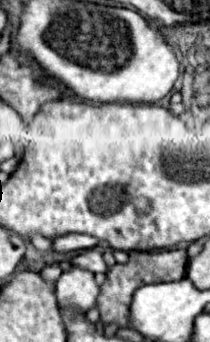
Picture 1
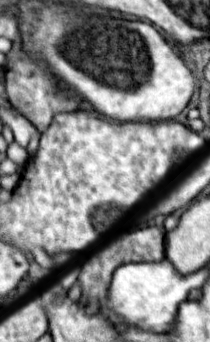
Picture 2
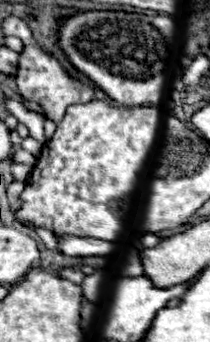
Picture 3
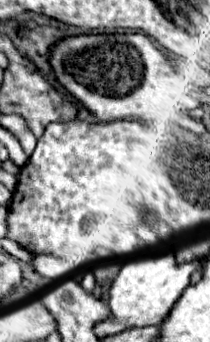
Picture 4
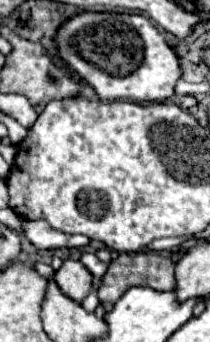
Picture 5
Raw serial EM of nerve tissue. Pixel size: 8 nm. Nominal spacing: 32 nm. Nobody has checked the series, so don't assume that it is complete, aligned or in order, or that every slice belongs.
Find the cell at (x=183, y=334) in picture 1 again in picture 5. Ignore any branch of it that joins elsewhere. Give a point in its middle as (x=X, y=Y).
(x=143, y=320)

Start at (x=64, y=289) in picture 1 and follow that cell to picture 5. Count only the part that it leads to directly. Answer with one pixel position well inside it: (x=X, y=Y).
(x=74, y=280)

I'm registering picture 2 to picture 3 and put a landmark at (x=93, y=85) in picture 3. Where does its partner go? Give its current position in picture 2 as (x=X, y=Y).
(x=82, y=94)

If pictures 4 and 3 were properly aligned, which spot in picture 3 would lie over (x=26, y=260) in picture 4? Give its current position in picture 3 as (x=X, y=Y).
(x=44, y=236)

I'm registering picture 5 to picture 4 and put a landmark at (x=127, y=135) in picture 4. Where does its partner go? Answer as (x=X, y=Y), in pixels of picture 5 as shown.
(x=127, y=117)

